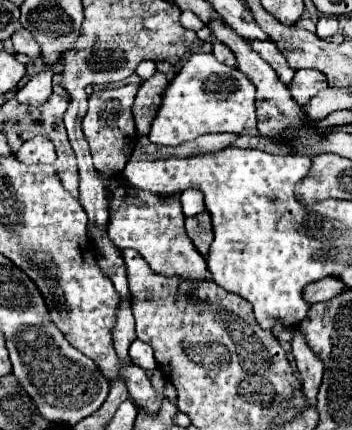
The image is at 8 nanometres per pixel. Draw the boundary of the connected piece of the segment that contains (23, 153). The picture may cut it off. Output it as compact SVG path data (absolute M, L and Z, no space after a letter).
M36 135L32 139L28 139L18 151L16 151L18 161L26 163L26 165L36 165L36 163L54 163L56 161L56 153L54 153L54 145L48 137L44 135Z

